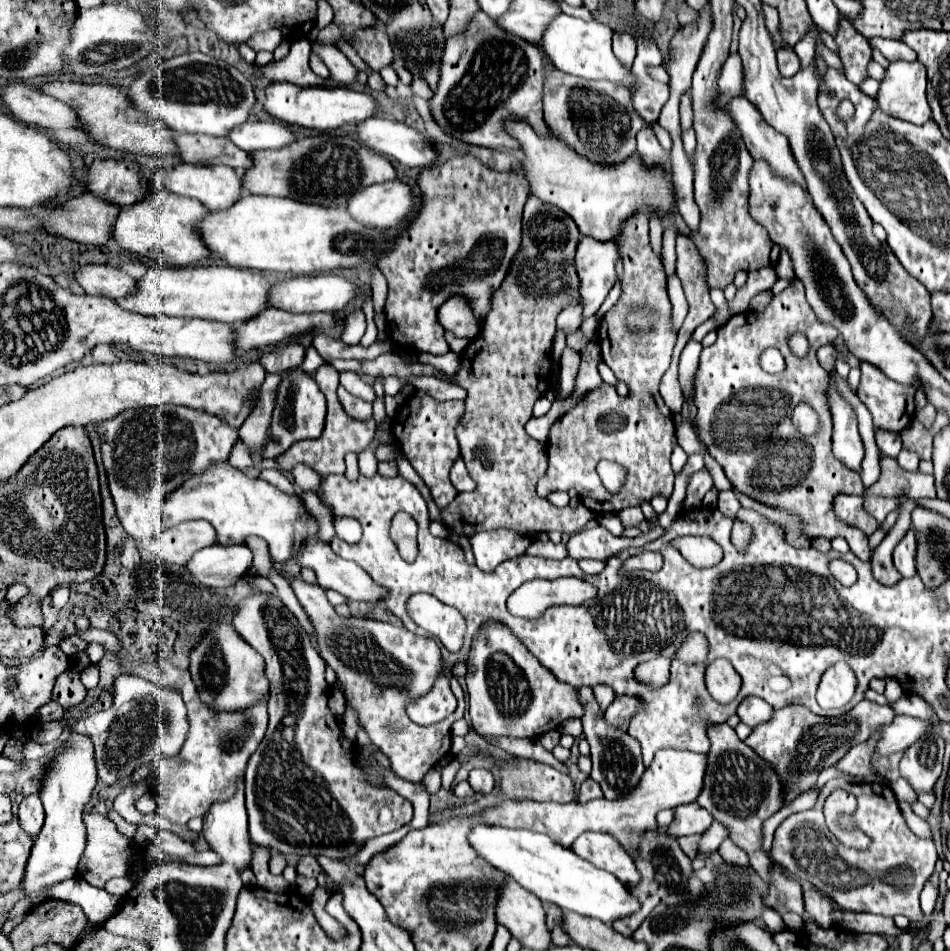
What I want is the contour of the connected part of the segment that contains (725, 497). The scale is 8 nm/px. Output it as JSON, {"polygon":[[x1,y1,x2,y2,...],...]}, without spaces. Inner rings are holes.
{"polygon":[[726,490,726,492,720,492,720,498,718,498,718,510,724,512,724,516,732,516,732,512,736,512,740,508,736,496,732,494,732,490]]}

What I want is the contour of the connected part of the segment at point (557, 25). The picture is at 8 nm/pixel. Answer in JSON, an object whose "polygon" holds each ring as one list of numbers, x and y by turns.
{"polygon":[[560,14,552,20,552,24,546,28,542,38,542,48,550,56,552,64,572,76,580,76,586,80,610,80,620,86,628,86,630,92,636,90,638,82,632,70,628,70,612,52,612,28,604,26,602,22,584,22,578,18,572,18,568,14]]}

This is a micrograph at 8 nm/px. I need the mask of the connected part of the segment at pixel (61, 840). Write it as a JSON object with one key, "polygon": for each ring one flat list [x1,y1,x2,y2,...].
{"polygon":[[78,732,70,734,68,748,60,752,52,762,40,790,40,800,46,810,46,822,34,840,32,854,28,858,26,874,22,880,24,898,30,902,28,912,38,904,42,904,44,900,48,900,48,892,46,892,48,888,52,888,58,882,76,878,78,862,86,844,86,828,82,822,82,812,86,802,90,800,94,786,96,786,96,764,94,764,92,740]]}

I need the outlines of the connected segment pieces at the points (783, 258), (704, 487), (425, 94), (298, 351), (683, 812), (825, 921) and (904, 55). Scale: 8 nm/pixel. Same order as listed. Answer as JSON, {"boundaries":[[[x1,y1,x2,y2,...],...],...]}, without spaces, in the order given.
{"boundaries":[[[780,252,780,260,776,264,776,274,778,274,778,278,792,278,794,276,792,260,790,260,788,252]],[[700,470,696,474,690,476,688,480,688,486,686,486,686,500,684,500,684,508,690,510,690,508,698,508,704,494,712,488,712,476,708,474,708,470]],[[414,78,414,80,412,80,412,94,414,94,414,96,420,96,420,98,424,98,424,100,430,100,434,92,428,88,428,84,426,84,422,78]],[[290,344,290,346,274,348,270,354,264,354,260,358,260,364,268,374,274,374,274,372,282,374,292,368,300,368,302,360,304,360,304,348,298,344]],[[696,802,692,804,682,804,674,810,674,820,668,826,666,834,674,840,678,840,680,836,690,836,690,834,704,834,710,824,712,824,712,814,708,810,704,810,702,806,698,806]],[[808,890,804,892,804,904,806,904,806,912,810,912,818,924,822,924,824,928,832,924,832,912,836,912,832,900,822,896,818,890]],[[872,38,870,40,872,46,876,46,878,50,882,50,882,54,890,60,908,60,914,62,916,60,916,52,912,52,912,48,908,48,902,40,888,40,888,38]]]}

